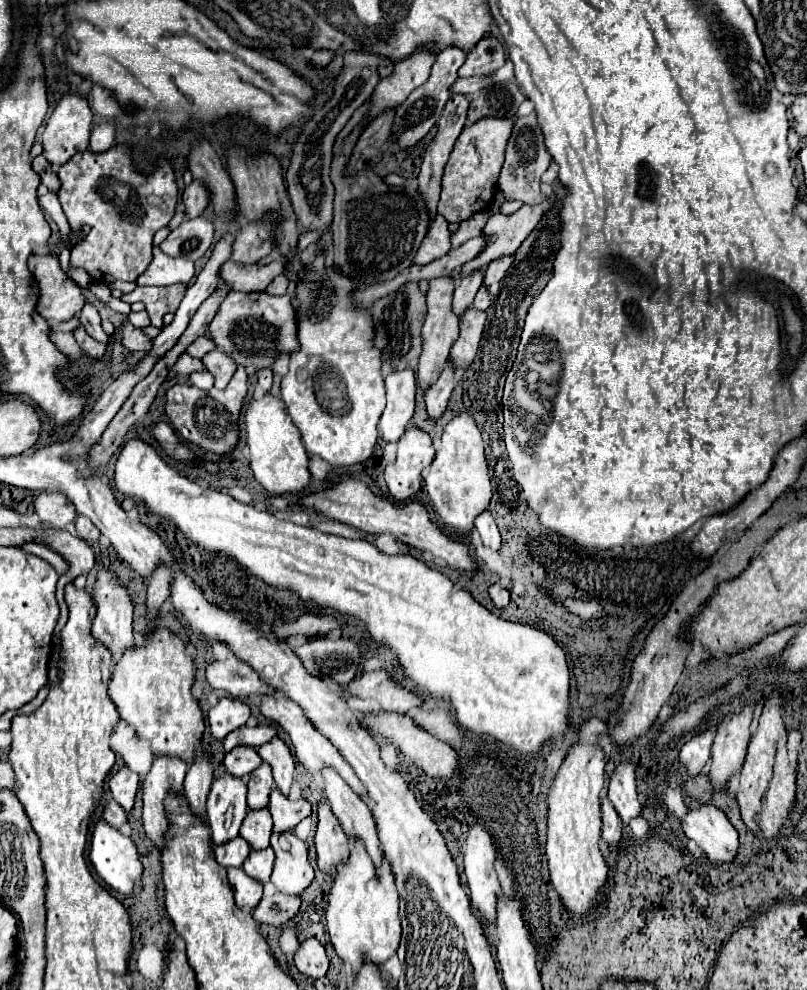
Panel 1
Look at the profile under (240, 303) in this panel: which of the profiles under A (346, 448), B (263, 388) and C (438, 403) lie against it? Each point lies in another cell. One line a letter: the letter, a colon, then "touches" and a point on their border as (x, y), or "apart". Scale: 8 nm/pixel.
A: touches (297, 325)
B: touches (262, 369)
C: apart

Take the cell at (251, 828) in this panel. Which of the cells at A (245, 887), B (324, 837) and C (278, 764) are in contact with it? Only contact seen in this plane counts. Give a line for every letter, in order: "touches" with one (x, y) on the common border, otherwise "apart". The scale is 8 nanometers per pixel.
A: apart
B: apart
C: apart

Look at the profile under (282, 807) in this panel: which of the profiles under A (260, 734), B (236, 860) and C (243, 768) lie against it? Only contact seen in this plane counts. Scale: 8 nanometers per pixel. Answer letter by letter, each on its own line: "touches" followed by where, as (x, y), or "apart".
A: apart
B: apart
C: apart

